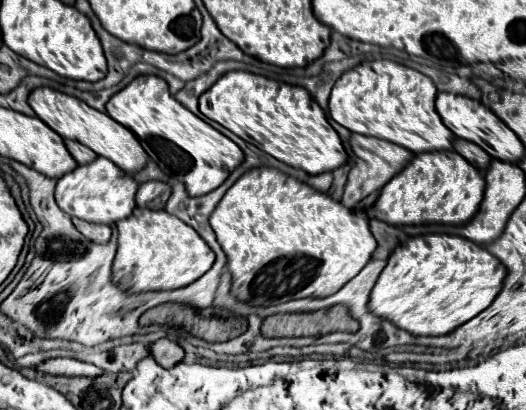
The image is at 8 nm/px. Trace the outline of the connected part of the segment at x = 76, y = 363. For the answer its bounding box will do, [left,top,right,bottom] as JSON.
[36,358,104,376]

